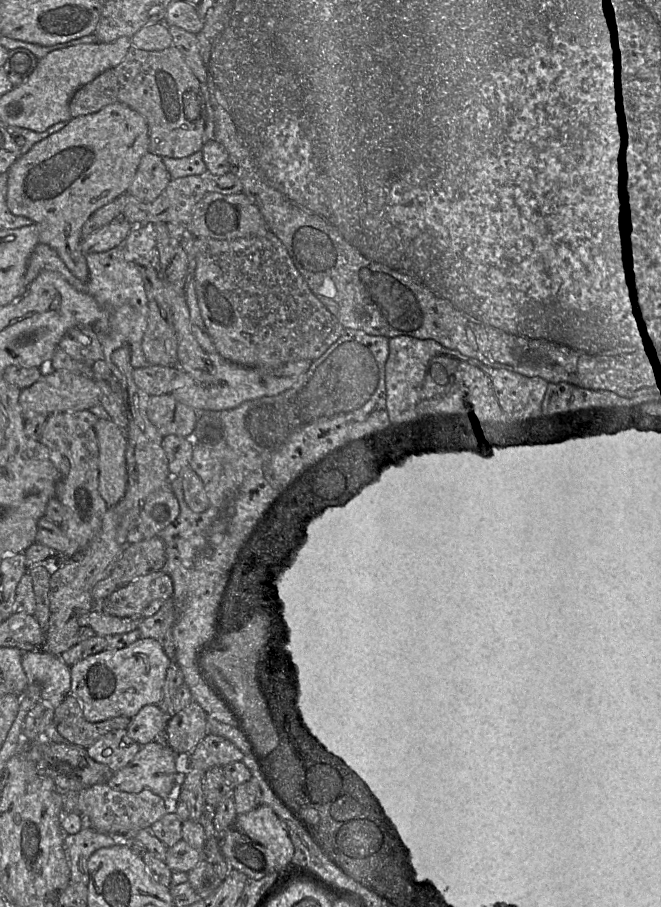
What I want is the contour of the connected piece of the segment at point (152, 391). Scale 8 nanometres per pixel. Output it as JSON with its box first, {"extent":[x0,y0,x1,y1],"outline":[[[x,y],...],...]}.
{"extent":[133,365,178,396],"outline":[[[150,365],[133,370],[136,385],[150,396],[171,394],[172,381],[178,373],[178,366]]]}

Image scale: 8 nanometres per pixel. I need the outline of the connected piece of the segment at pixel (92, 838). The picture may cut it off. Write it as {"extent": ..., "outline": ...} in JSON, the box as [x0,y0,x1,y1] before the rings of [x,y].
{"extent":[64,821,118,886],"outline":[[[86,821],[85,826],[78,833],[65,835],[64,843],[68,849],[68,865],[71,872],[70,882],[80,883],[85,886],[87,886],[89,882],[89,872],[87,869],[89,857],[100,848],[118,845],[111,835],[95,831],[86,824]]]}

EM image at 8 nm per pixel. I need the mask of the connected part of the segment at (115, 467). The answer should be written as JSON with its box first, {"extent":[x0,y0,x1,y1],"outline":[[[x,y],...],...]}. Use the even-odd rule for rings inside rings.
{"extent":[94,419,128,508],"outline":[[[98,419],[94,429],[99,448],[98,491],[109,508],[118,504],[126,492],[128,441],[126,433],[110,419]]]}

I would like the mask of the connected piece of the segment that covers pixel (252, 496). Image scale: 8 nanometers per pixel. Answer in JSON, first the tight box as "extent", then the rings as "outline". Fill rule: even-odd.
{"extent":[139,328,391,726],"outline":[[[344,328],[343,333],[338,340],[334,342],[321,356],[311,360],[312,362],[309,369],[289,389],[277,395],[265,396],[255,400],[243,402],[234,409],[219,412],[198,412],[196,428],[192,436],[194,441],[193,455],[189,466],[201,478],[209,499],[209,506],[204,512],[193,512],[185,501],[182,479],[177,475],[171,476],[171,487],[179,504],[179,515],[177,519],[164,528],[158,534],[158,536],[165,544],[166,563],[164,570],[171,577],[173,595],[172,598],[168,599],[154,615],[140,621],[139,631],[140,638],[153,638],[156,640],[159,640],[164,636],[170,636],[172,633],[176,653],[176,662],[183,673],[184,683],[188,686],[193,701],[197,702],[209,717],[233,726],[233,719],[228,710],[199,677],[194,666],[194,653],[197,647],[207,640],[212,634],[214,610],[223,591],[225,590],[229,573],[236,559],[237,553],[269,505],[274,501],[277,495],[302,471],[319,461],[330,451],[339,447],[340,445],[360,438],[368,433],[384,429],[391,424],[386,405],[385,364],[388,354],[389,338],[382,335],[371,335],[363,330]]]}

